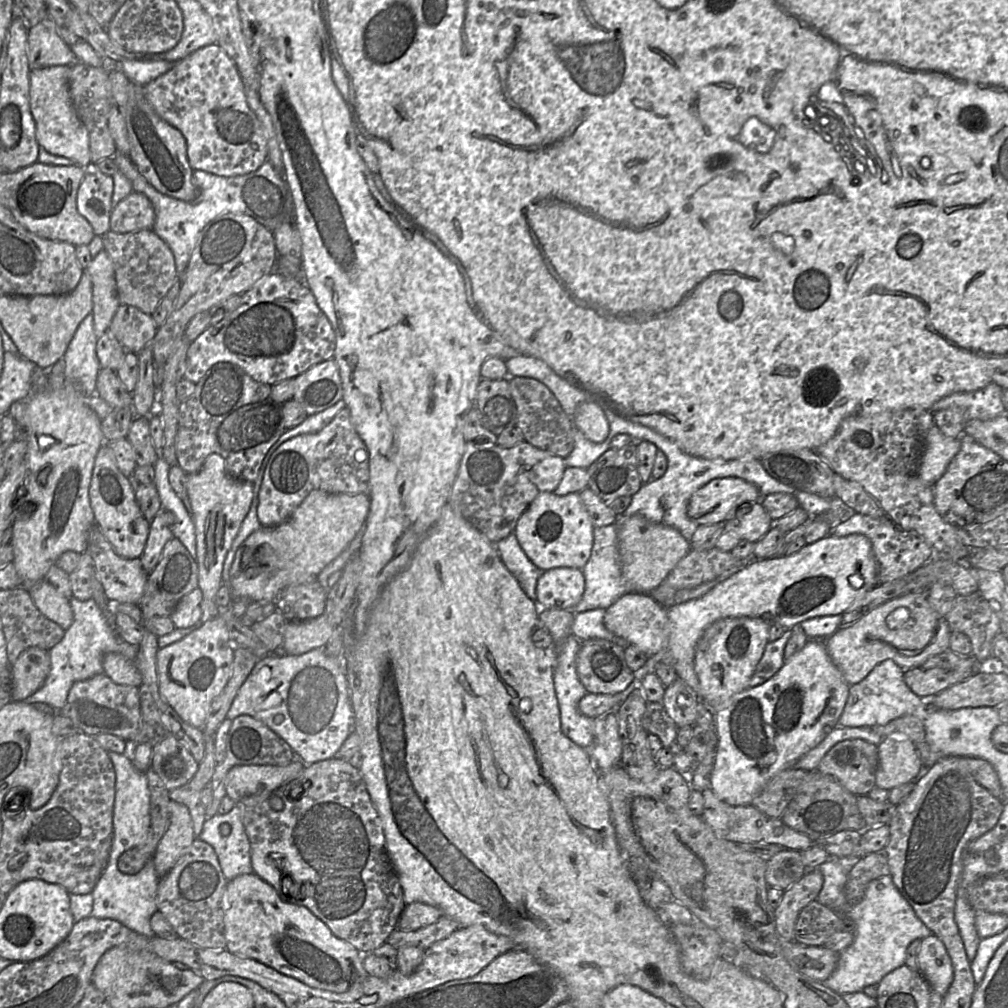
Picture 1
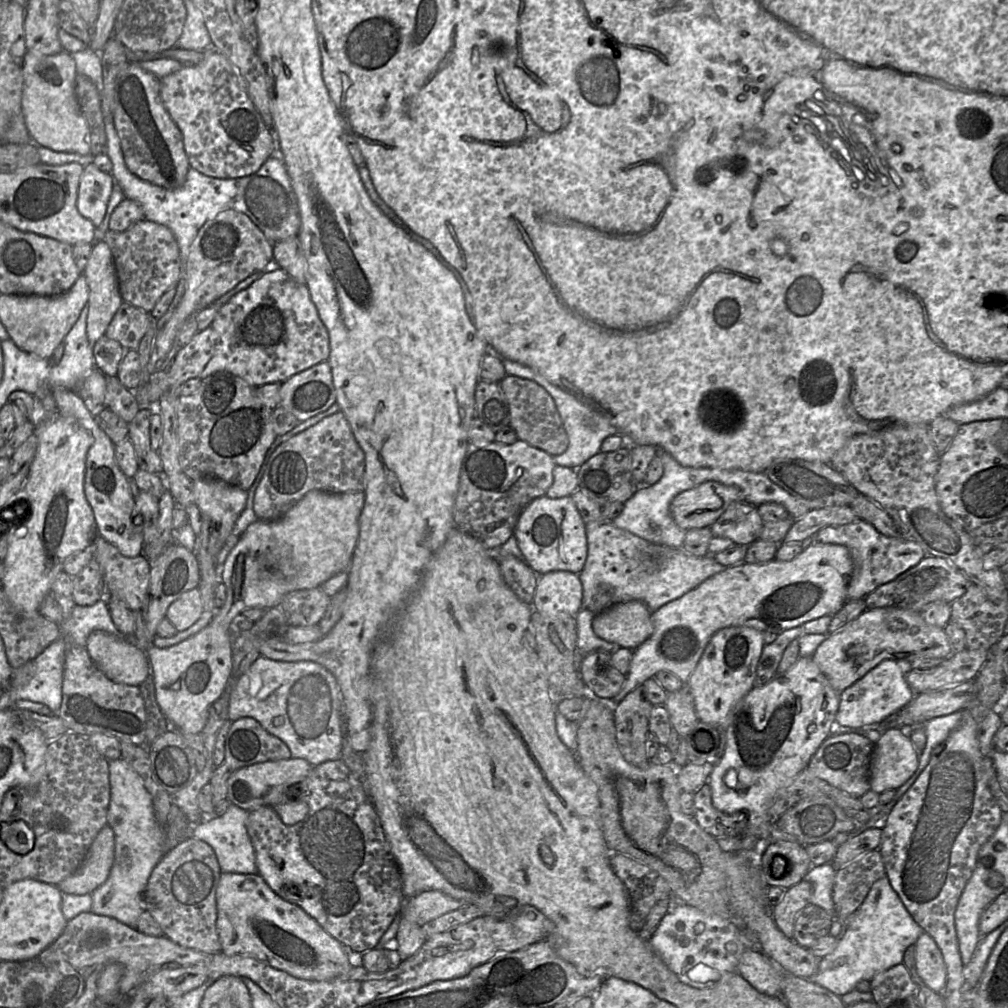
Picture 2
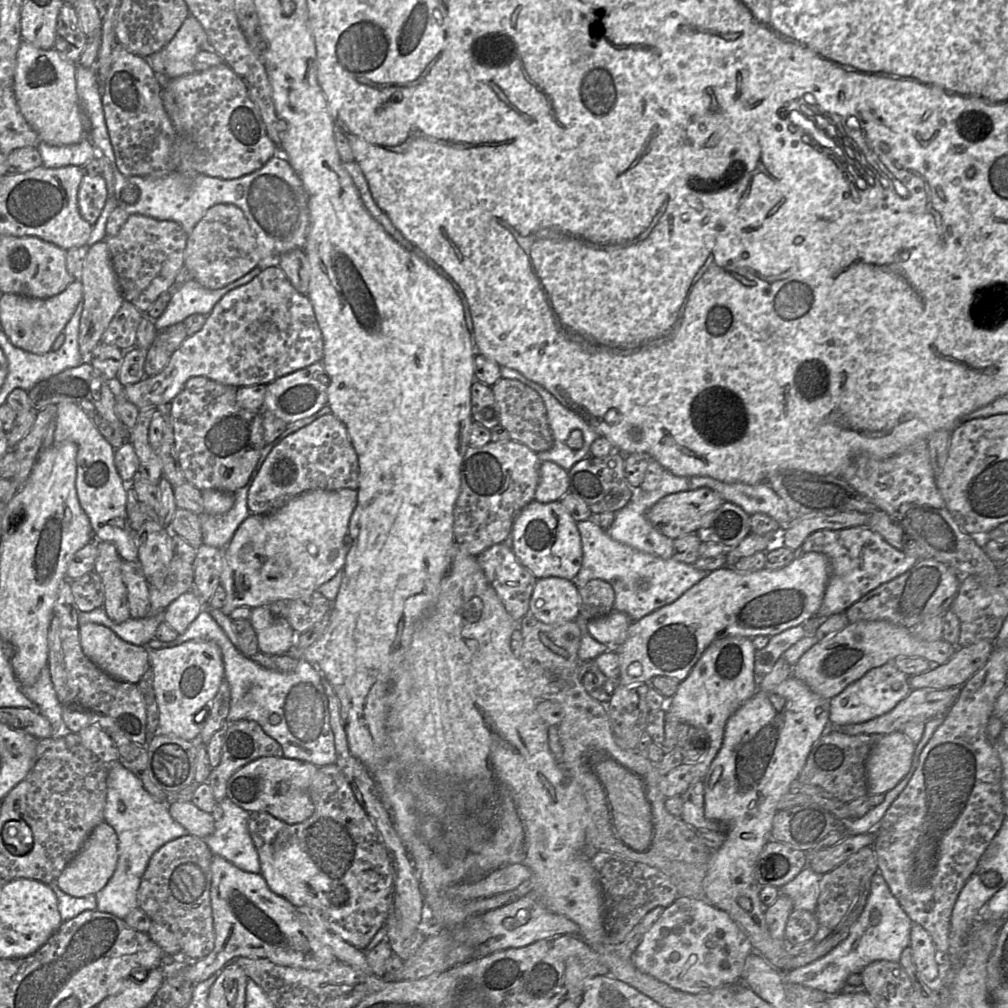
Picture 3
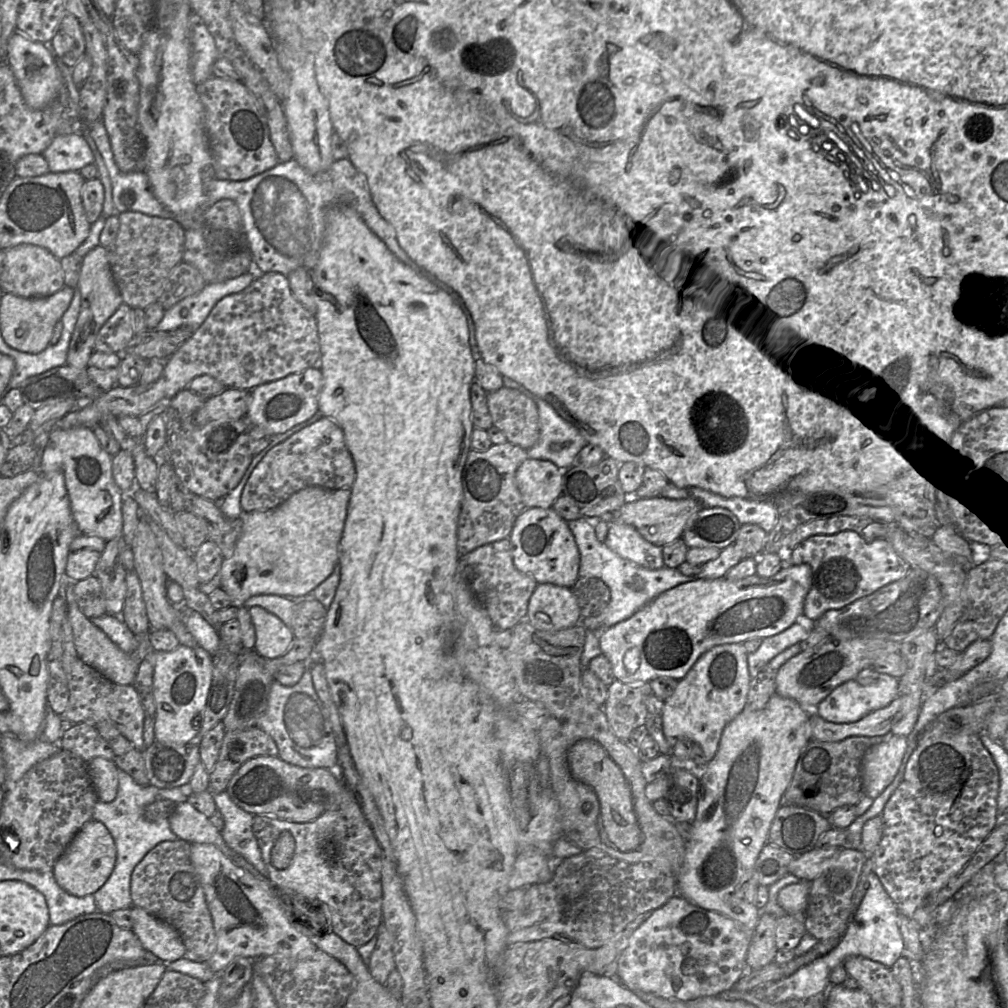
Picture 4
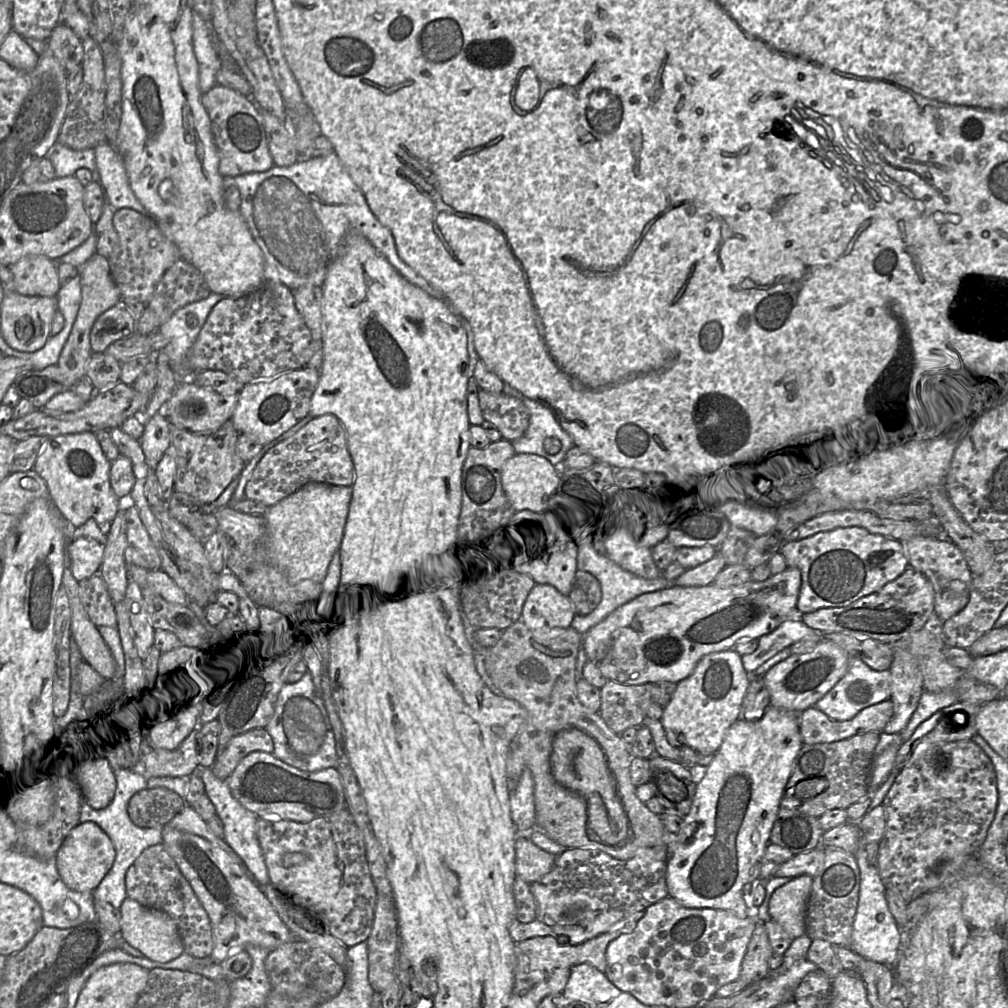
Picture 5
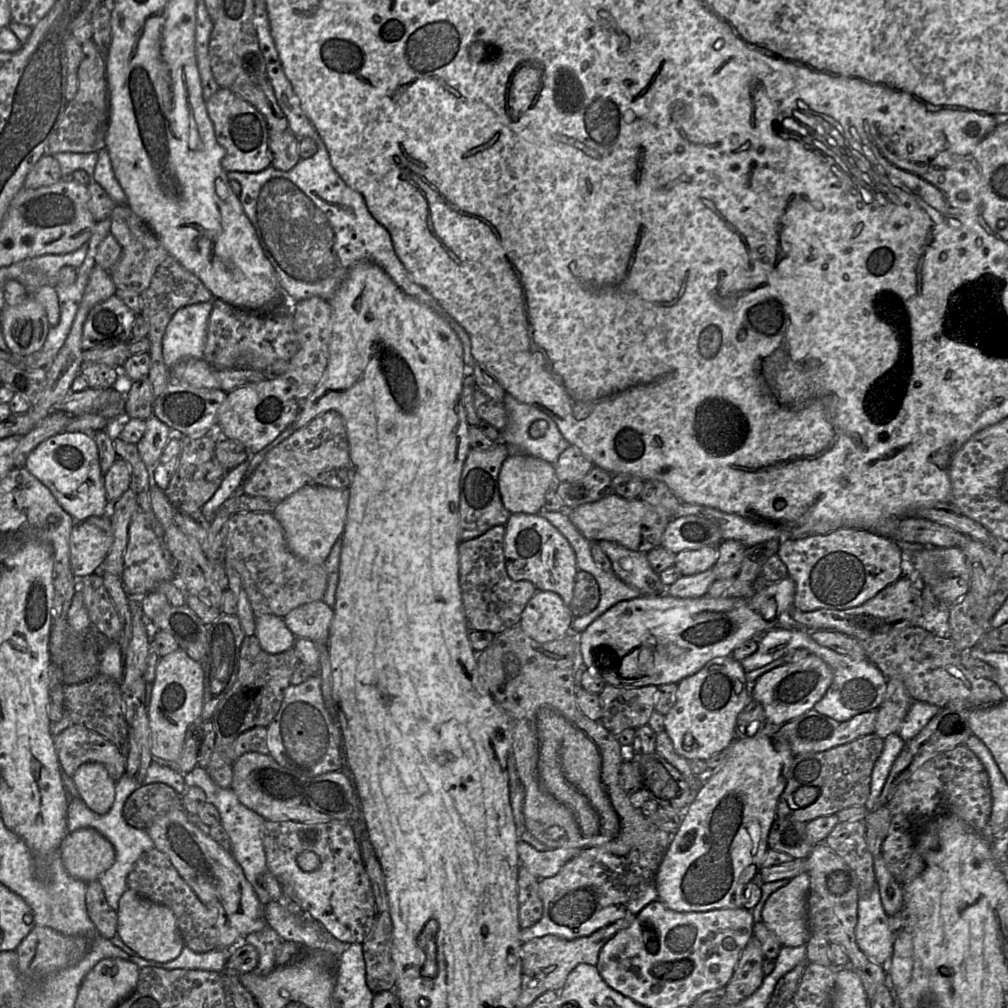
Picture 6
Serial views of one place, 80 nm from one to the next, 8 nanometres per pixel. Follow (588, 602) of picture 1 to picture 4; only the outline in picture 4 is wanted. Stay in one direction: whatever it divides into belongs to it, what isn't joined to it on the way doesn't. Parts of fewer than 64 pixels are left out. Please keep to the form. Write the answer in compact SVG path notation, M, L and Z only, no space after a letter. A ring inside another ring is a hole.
M586 518L567 521L580 552L579 577L596 577L610 589L611 598L608 606L598 616L582 618L580 624L590 631L602 631L619 622L625 621L660 594L696 577L683 575L677 568L664 566L660 569L647 569L613 552L605 542L600 542L595 533L595 526Z

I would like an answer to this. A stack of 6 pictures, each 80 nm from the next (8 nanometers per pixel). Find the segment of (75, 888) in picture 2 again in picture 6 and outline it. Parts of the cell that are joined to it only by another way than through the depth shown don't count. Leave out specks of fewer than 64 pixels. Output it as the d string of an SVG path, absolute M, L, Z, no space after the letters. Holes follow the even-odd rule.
M94 828L67 833L59 854L66 871L86 883L98 880L115 862L114 846Z

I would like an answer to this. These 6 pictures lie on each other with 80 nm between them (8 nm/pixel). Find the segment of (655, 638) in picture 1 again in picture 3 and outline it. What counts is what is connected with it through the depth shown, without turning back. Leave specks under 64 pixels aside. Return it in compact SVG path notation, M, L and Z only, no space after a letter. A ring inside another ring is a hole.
M613 610L606 616L588 621L588 631L598 642L616 649L626 640L632 622L626 613Z

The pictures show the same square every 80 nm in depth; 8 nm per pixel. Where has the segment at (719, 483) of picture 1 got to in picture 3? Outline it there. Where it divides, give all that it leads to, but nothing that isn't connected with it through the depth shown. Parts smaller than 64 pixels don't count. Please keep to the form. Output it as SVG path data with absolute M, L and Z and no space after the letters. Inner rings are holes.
M701 487L661 498L648 510L647 518L659 532L675 540L696 533L703 519L724 502L718 492Z

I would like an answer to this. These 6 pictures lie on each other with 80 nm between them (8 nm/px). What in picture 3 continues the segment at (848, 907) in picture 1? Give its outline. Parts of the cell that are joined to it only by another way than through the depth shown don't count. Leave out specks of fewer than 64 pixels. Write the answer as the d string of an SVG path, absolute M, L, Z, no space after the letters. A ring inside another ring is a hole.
M806 867L793 880L778 888L780 895L789 897L794 904L794 909L815 912L822 875ZM876 873L871 880L871 889L862 913L850 929L849 935L829 953L815 961L783 973L786 983L796 983L835 995L841 992L847 978L860 973L875 961L899 962L901 953L910 945L913 922L891 893L884 877Z

